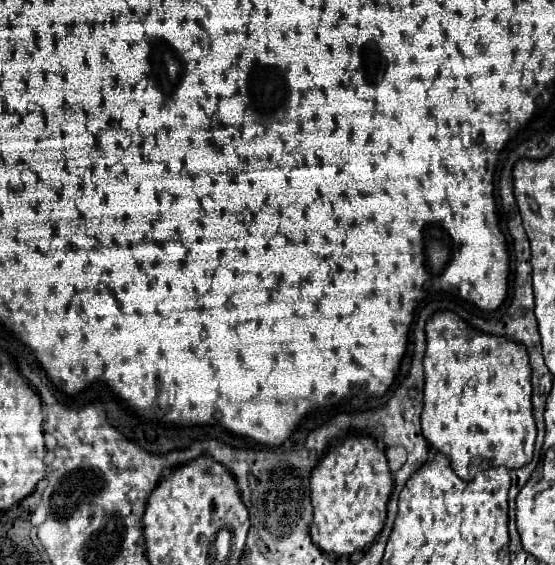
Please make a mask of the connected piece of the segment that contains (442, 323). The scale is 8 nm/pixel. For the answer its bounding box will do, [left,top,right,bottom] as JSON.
[421,312,535,482]

